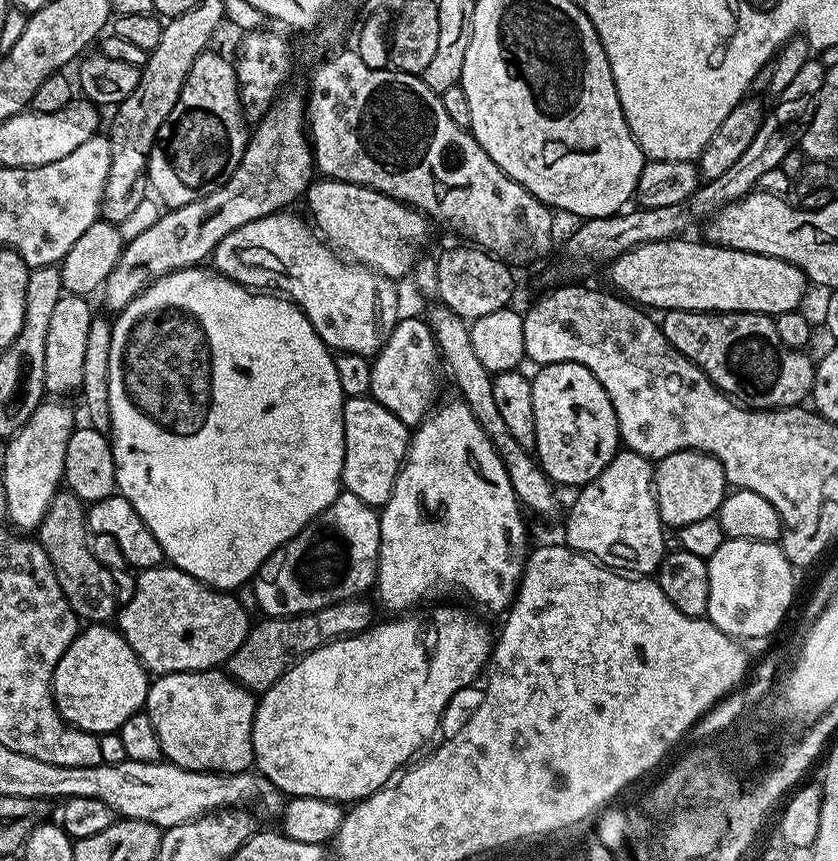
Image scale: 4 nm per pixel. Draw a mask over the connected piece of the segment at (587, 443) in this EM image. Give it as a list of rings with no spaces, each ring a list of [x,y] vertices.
[[[554,362],[545,364],[539,369],[537,376],[531,377],[532,393],[534,394],[534,430],[536,431],[536,446],[534,455],[540,461],[540,467],[549,476],[552,483],[557,486],[563,484],[576,484],[583,486],[602,474],[614,458],[614,454],[621,447],[620,427],[614,406],[602,390],[602,382],[586,370],[578,362]]]

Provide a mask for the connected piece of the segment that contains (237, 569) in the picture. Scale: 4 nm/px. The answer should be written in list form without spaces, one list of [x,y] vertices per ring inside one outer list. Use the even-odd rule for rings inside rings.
[[[208,266],[183,268],[177,272],[171,272],[165,276],[159,276],[154,283],[144,291],[139,292],[130,303],[121,310],[111,321],[112,337],[110,338],[110,418],[112,419],[112,431],[110,443],[114,454],[114,466],[116,467],[116,487],[119,495],[124,496],[138,510],[142,522],[154,534],[158,546],[162,546],[165,561],[171,567],[182,570],[193,576],[198,582],[210,585],[217,590],[237,590],[249,583],[255,577],[256,571],[263,566],[287,540],[293,540],[308,524],[312,523],[320,513],[325,512],[334,502],[334,498],[342,491],[340,475],[342,474],[342,462],[344,461],[344,402],[345,394],[342,390],[342,382],[338,382],[338,370],[336,369],[336,356],[333,349],[324,345],[322,338],[310,326],[310,318],[297,304],[280,294],[269,294],[264,290],[249,290],[241,284],[235,284],[230,278],[221,276],[219,272]]]

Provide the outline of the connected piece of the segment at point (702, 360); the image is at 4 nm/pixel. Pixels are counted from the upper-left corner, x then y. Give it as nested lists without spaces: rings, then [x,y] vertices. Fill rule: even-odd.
[[[668,310],[663,313],[663,316],[664,336],[670,342],[670,346],[674,346],[674,350],[678,350],[686,359],[699,366],[710,378],[712,385],[720,389],[725,396],[735,400],[737,404],[753,410],[771,410],[773,408],[795,408],[809,399],[812,383],[815,382],[816,364],[807,351],[788,348],[784,345],[782,338],[778,338],[778,330],[773,317],[763,316],[761,312],[687,312],[686,310]]]

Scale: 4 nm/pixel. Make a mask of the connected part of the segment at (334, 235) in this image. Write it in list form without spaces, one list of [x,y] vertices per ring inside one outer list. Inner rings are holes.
[[[320,178],[308,185],[307,200],[315,231],[343,259],[373,268],[393,282],[415,266],[416,251],[428,240],[429,221],[423,212],[372,188]]]

